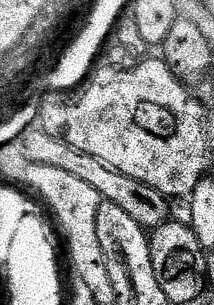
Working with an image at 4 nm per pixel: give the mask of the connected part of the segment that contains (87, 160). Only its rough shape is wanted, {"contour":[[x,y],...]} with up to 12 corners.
{"contour":[[34,134],[24,164],[67,170],[145,230],[169,223],[169,197],[65,140]]}

